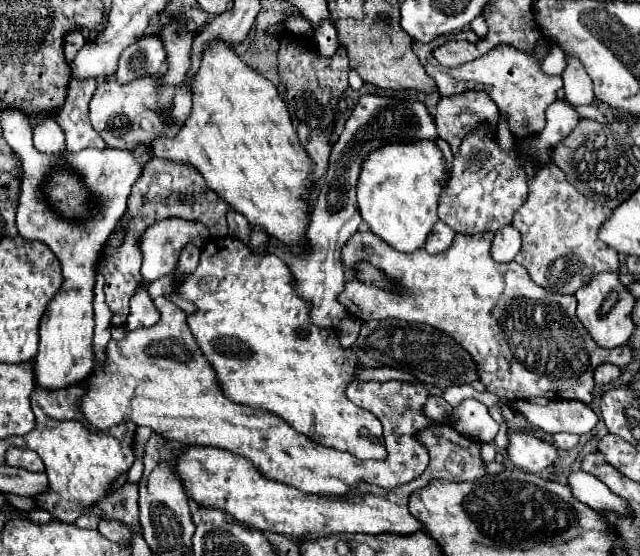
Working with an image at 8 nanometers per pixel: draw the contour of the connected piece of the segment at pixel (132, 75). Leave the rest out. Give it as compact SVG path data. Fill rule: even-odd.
M155 34L139 38L139 42L127 46L119 58L117 80L131 82L143 74L159 74L161 64L167 60L167 50L163 40Z

